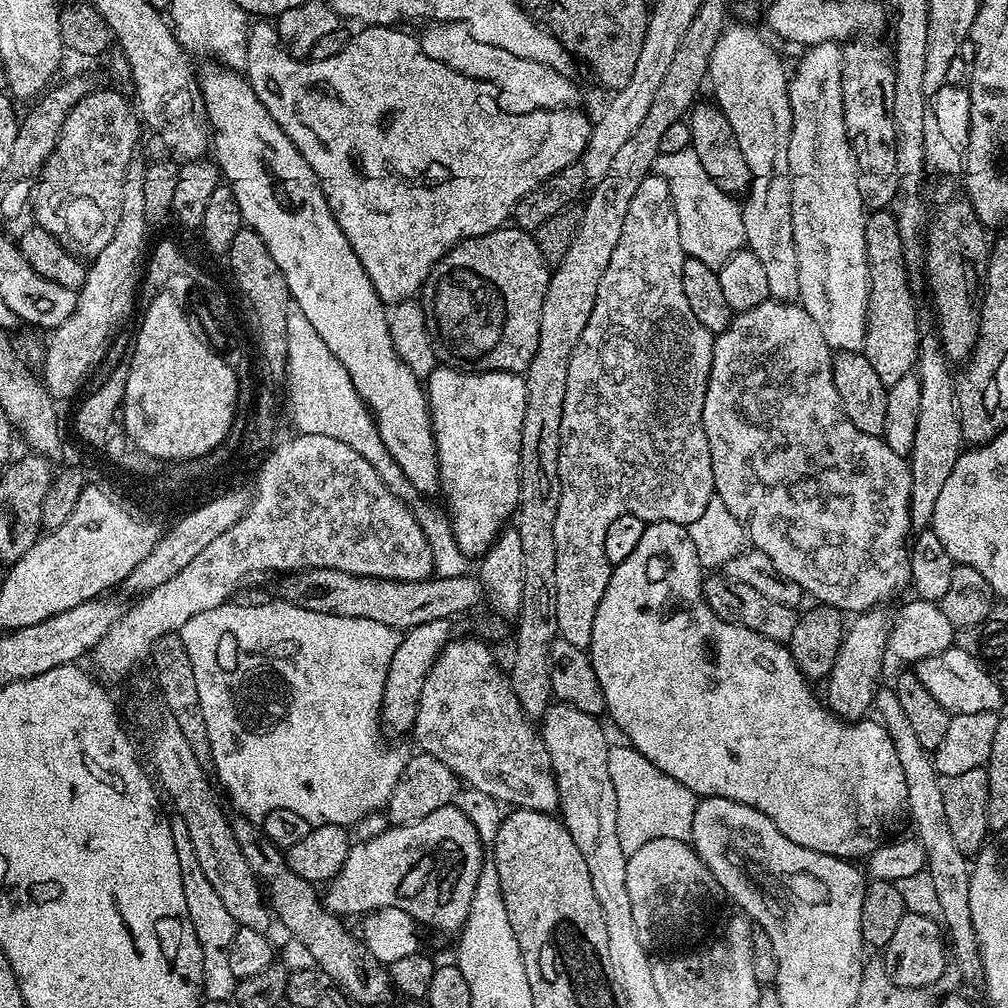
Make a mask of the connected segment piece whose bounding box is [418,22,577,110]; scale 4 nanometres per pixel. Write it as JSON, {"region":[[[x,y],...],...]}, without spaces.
{"region":[[[432,22],[425,28],[428,29],[419,33],[418,39],[422,50],[430,54],[430,58],[450,66],[450,70],[458,70],[458,74],[490,82],[503,95],[505,92],[510,99],[517,100],[521,109],[571,108],[577,103],[576,88],[565,73],[556,72],[550,66],[542,66],[542,62],[534,62],[530,58],[518,58],[518,54],[510,54],[510,50],[502,50],[502,46],[478,42],[478,38],[474,38],[464,24]]]}

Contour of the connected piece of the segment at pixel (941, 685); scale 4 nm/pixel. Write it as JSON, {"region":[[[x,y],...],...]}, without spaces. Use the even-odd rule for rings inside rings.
{"region":[[[959,646],[948,648],[942,654],[915,661],[914,671],[922,686],[926,686],[930,694],[934,694],[938,706],[945,708],[952,716],[979,712],[999,713],[1000,707],[1006,704],[1006,697],[996,679],[988,673],[988,669],[973,653],[962,650]]]}

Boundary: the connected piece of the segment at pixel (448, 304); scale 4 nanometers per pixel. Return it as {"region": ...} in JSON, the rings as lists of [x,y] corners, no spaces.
{"region":[[[496,228],[455,244],[430,270],[418,293],[437,361],[461,372],[527,372],[538,350],[542,298],[546,298],[549,275],[550,266],[542,258],[542,250],[538,250],[535,235],[522,228]]]}

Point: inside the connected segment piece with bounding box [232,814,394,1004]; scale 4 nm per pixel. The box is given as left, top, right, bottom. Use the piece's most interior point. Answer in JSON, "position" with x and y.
{"position":[346,961]}

